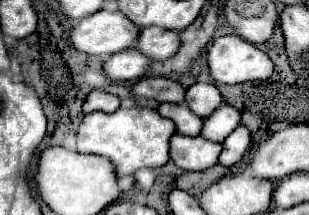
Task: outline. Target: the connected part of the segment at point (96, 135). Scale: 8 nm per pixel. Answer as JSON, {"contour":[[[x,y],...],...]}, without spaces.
{"contour":[[[120,107],[114,113],[88,113],[78,129],[78,153],[96,153],[112,159],[116,173],[134,175],[142,167],[162,167],[170,159],[170,137],[176,125],[148,107]]]}

